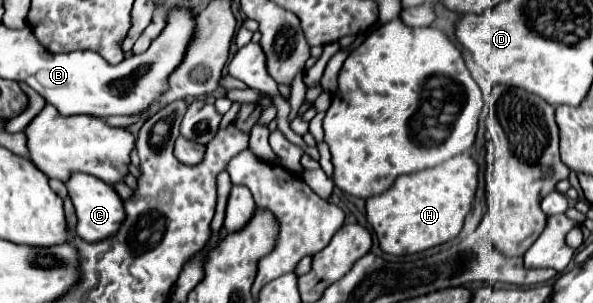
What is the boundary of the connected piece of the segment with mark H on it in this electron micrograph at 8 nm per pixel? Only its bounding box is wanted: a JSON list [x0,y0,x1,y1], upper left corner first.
[366,153,478,253]

